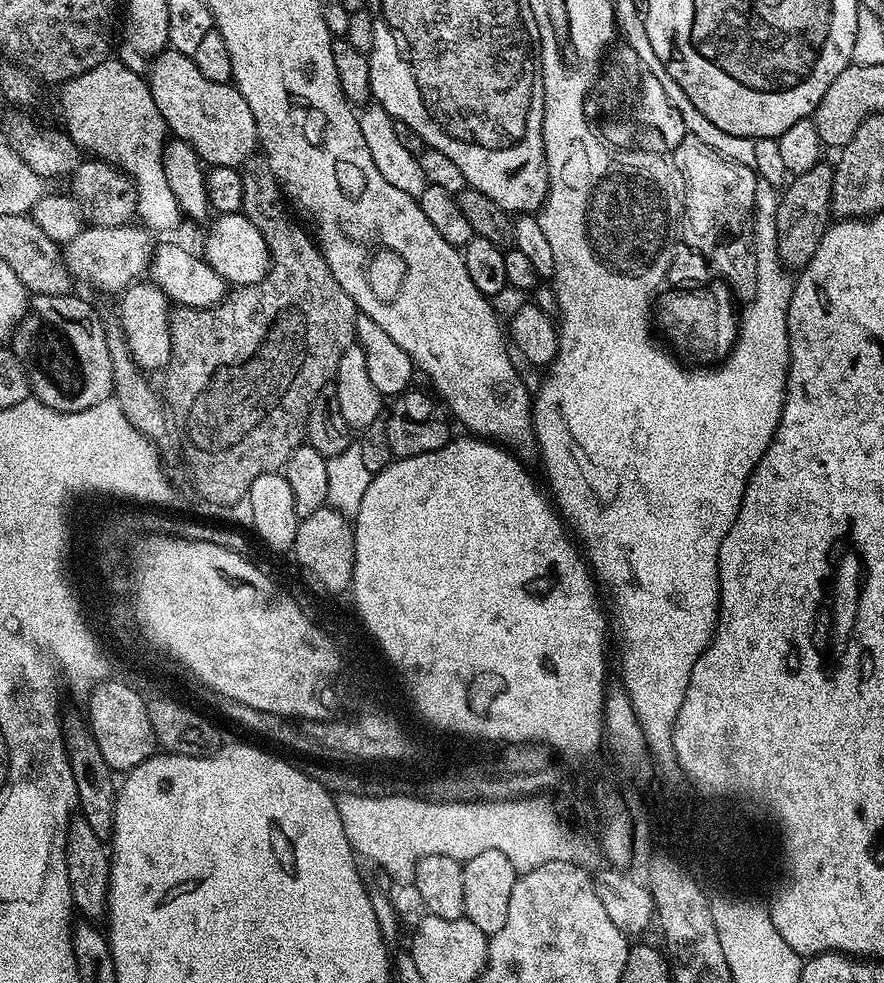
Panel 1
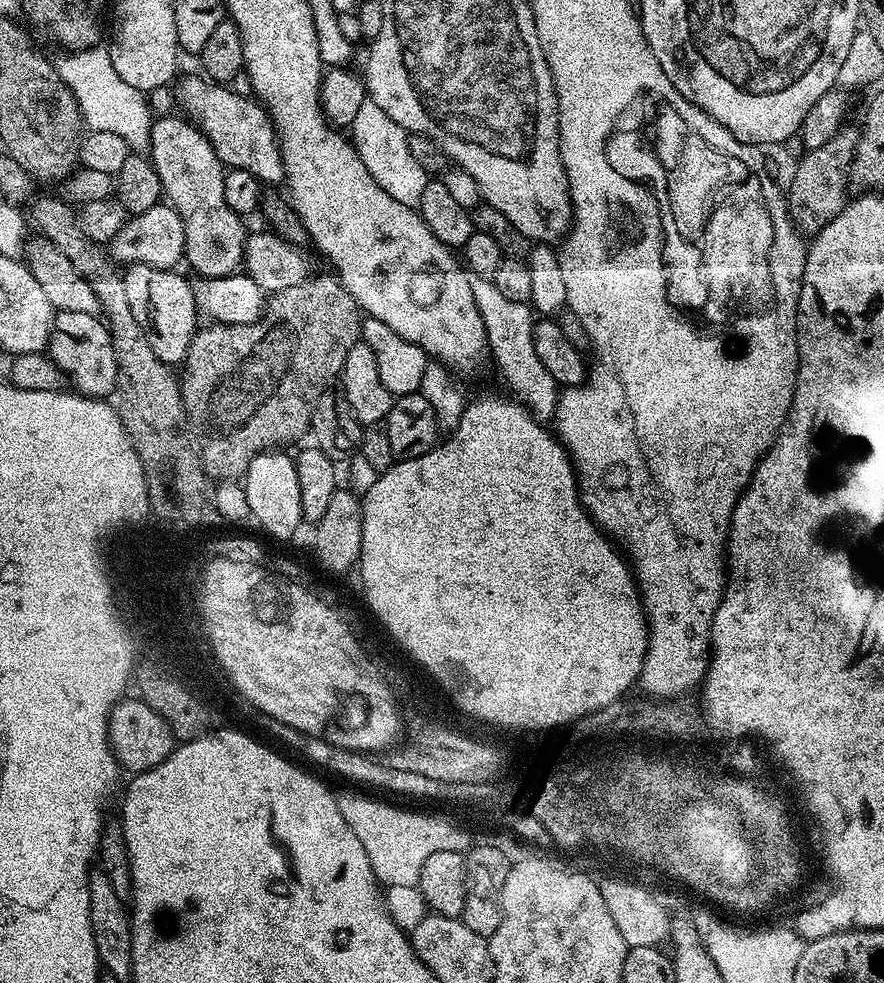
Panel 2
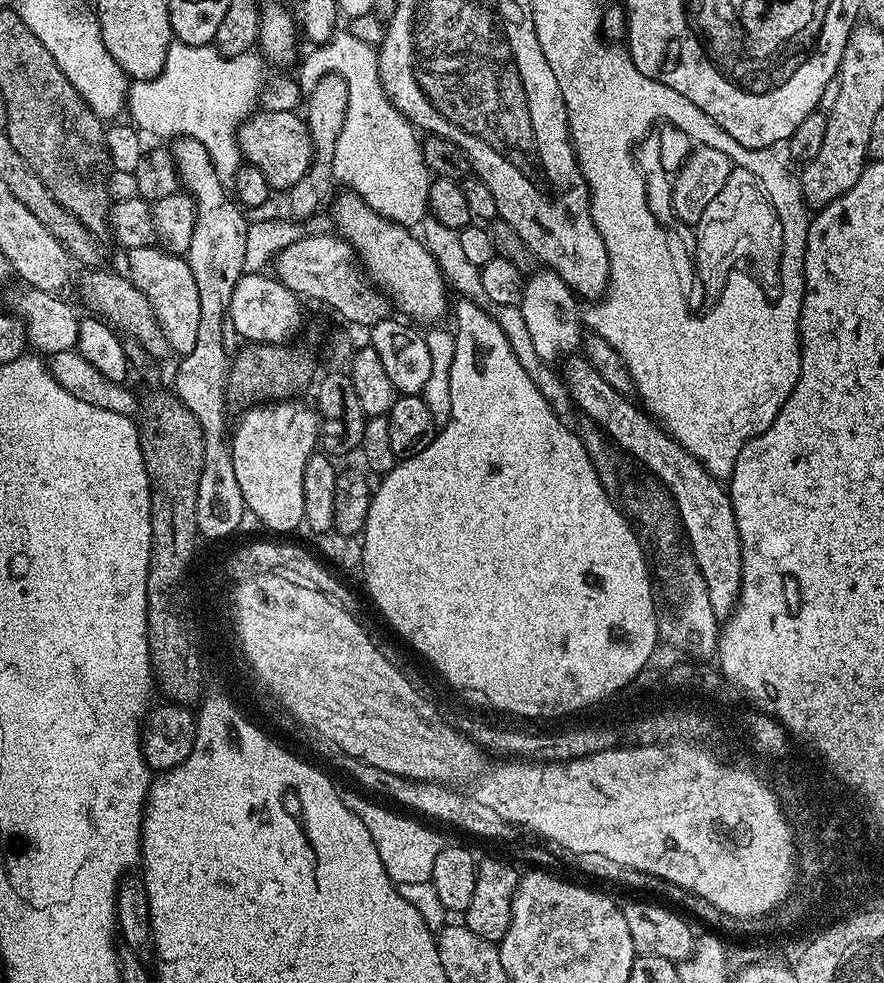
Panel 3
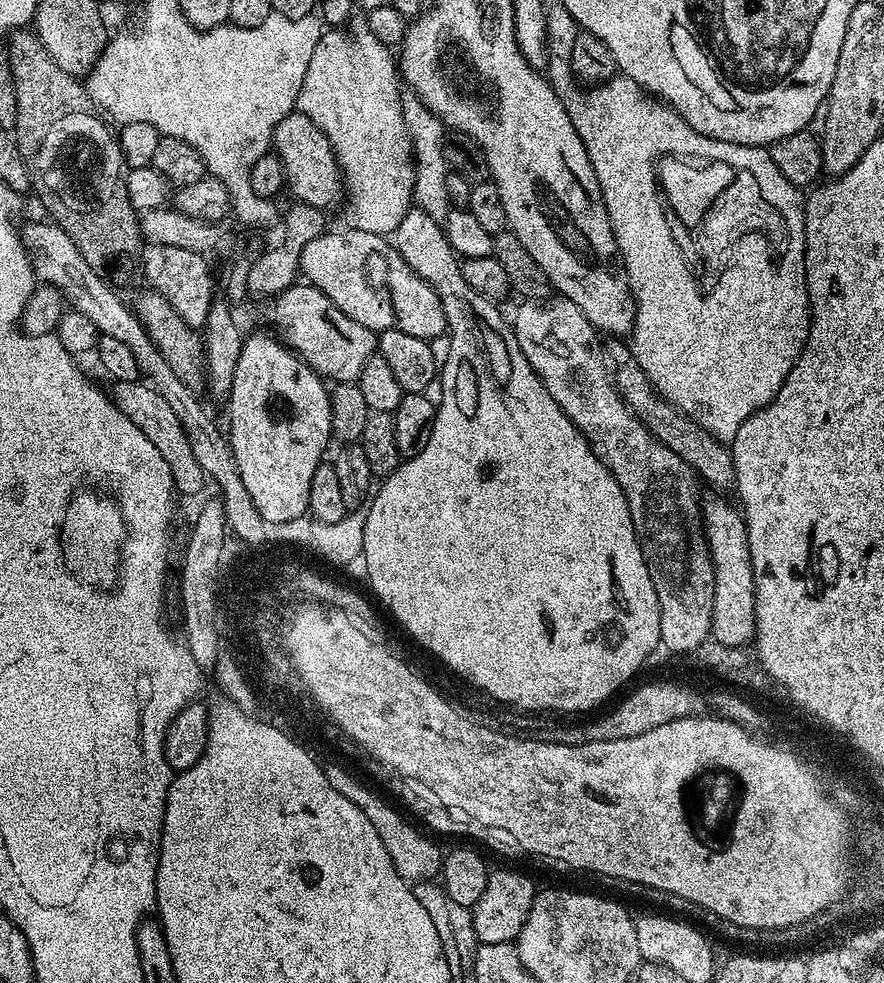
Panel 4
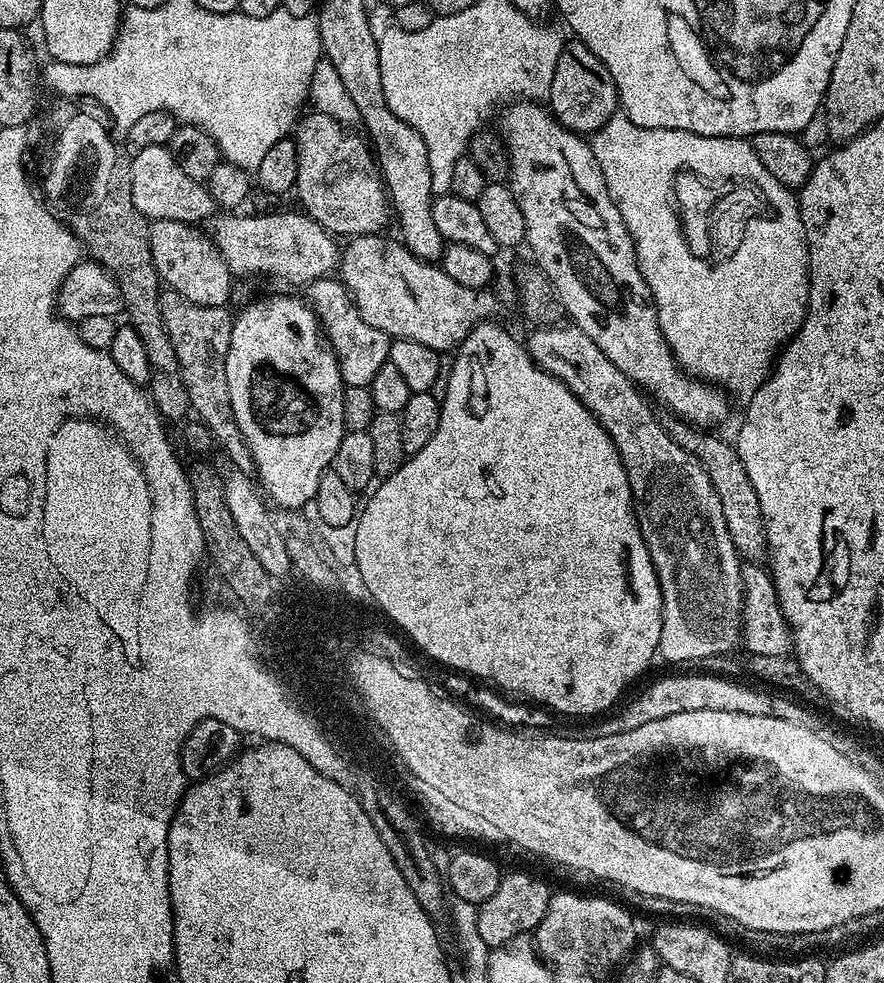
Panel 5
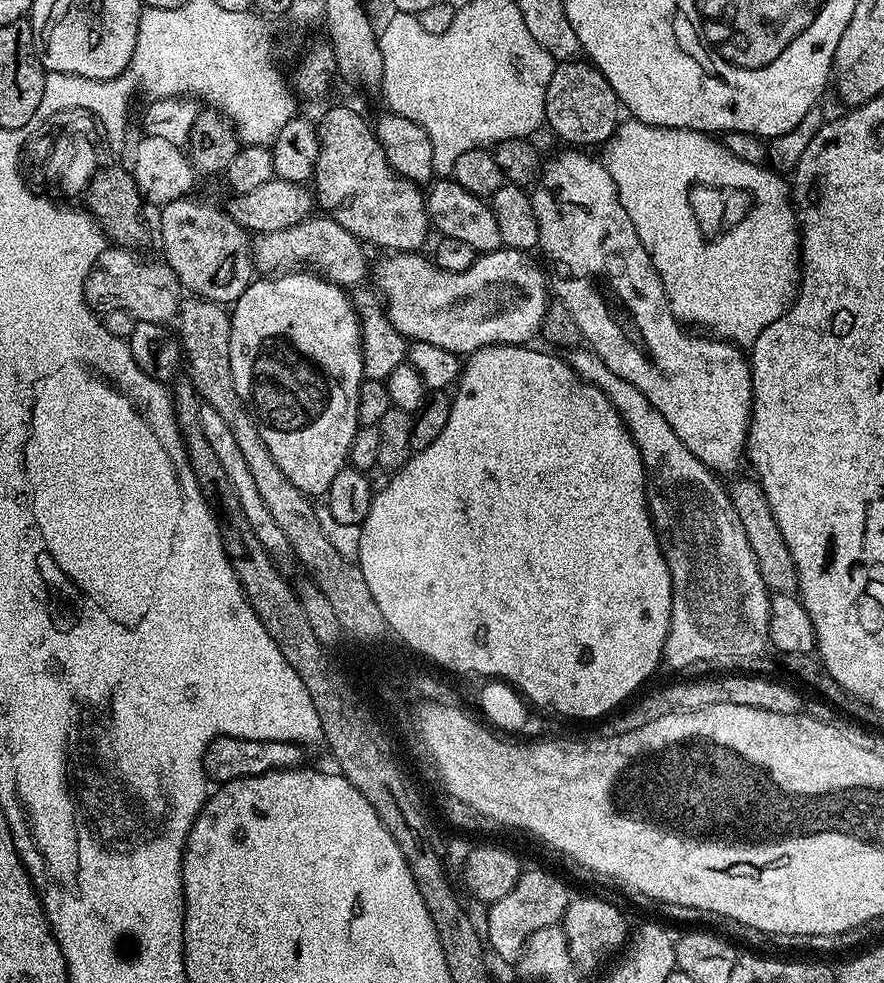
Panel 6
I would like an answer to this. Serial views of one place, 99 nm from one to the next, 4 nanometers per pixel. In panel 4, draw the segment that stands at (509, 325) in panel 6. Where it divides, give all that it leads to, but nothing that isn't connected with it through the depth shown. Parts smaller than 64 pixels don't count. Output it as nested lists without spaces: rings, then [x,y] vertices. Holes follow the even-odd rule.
[[[344,228],[339,231],[327,230],[312,242],[306,243],[301,250],[299,269],[303,279],[322,290],[322,294],[326,294],[326,298],[330,298],[330,302],[334,302],[334,306],[338,306],[338,310],[346,314],[346,318],[354,318],[354,322],[366,326],[371,332],[379,334],[387,328],[397,328],[406,330],[406,334],[414,334],[414,338],[429,342],[435,341],[435,336],[443,337],[448,327],[448,319],[446,314],[442,314],[442,302],[438,294],[423,277],[410,270],[410,266],[406,266],[395,243],[378,234],[366,234],[366,230]]]

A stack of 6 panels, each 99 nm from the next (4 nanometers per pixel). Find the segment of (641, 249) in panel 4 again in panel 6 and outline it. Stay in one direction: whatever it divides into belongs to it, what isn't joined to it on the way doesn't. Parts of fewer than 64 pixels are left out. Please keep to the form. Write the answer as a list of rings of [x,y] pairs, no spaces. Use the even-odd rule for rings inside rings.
[[[635,118],[625,119],[617,124],[616,132],[608,139],[608,143],[603,145],[602,152],[604,152],[604,156],[602,155],[603,166],[610,174],[610,178],[614,178],[622,207],[626,210],[626,214],[630,214],[630,222],[634,222],[634,230],[638,230],[638,238],[642,242],[642,246],[650,254],[650,258],[662,278],[662,286],[668,295],[670,310],[676,315],[676,319],[681,324],[685,326],[693,324],[696,327],[693,329],[703,330],[713,337],[727,340],[730,344],[751,346],[758,338],[758,334],[762,334],[762,330],[766,330],[766,326],[770,326],[770,322],[782,318],[782,314],[792,307],[792,301],[796,298],[800,282],[800,229],[796,218],[794,201],[790,195],[790,188],[786,183],[785,177],[783,180],[782,177],[775,176],[768,169],[768,166],[742,162],[742,158],[734,158],[734,154],[730,154],[730,150],[726,150],[726,146],[719,139],[701,138],[692,128],[656,128],[653,124],[644,124]],[[698,184],[725,190],[736,189],[749,192],[752,196],[752,209],[737,224],[721,231],[715,238],[708,239],[700,232],[698,221],[694,218],[688,201],[689,189]]]

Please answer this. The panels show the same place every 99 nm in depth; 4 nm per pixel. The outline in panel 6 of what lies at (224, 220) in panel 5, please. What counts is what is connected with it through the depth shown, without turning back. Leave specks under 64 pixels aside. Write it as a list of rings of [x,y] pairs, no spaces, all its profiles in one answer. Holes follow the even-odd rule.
[[[312,214],[307,219],[298,222],[296,225],[288,226],[282,230],[274,230],[272,233],[259,234],[251,241],[252,263],[261,273],[276,274],[281,270],[292,270],[297,266],[307,266],[311,271],[321,275],[331,284],[338,284],[345,290],[355,289],[365,283],[370,272],[370,260],[364,257],[365,245],[350,230],[338,226],[331,216],[327,214]]]

